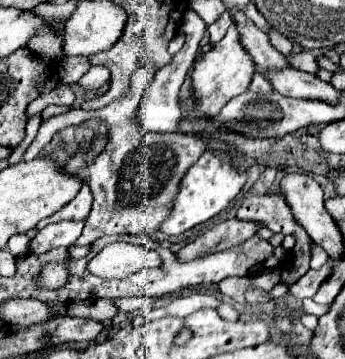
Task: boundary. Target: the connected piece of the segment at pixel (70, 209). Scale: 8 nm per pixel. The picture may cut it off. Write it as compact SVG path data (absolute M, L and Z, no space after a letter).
M88 184L82 186L82 190L76 194L76 198L72 202L68 202L64 208L60 208L56 214L40 220L36 224L36 228L44 228L52 222L60 222L60 220L86 220L88 218L88 212L90 212L90 206L92 206L92 194L90 194L90 188Z

